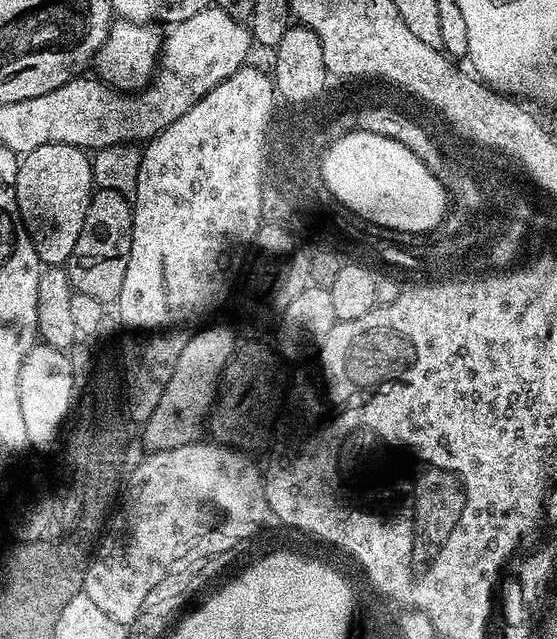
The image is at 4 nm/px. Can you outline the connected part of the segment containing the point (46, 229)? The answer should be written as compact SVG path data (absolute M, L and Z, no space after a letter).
M46 143L19 158L16 176L16 202L24 230L34 243L41 266L67 266L70 251L78 243L86 207L94 192L93 158L78 146Z

